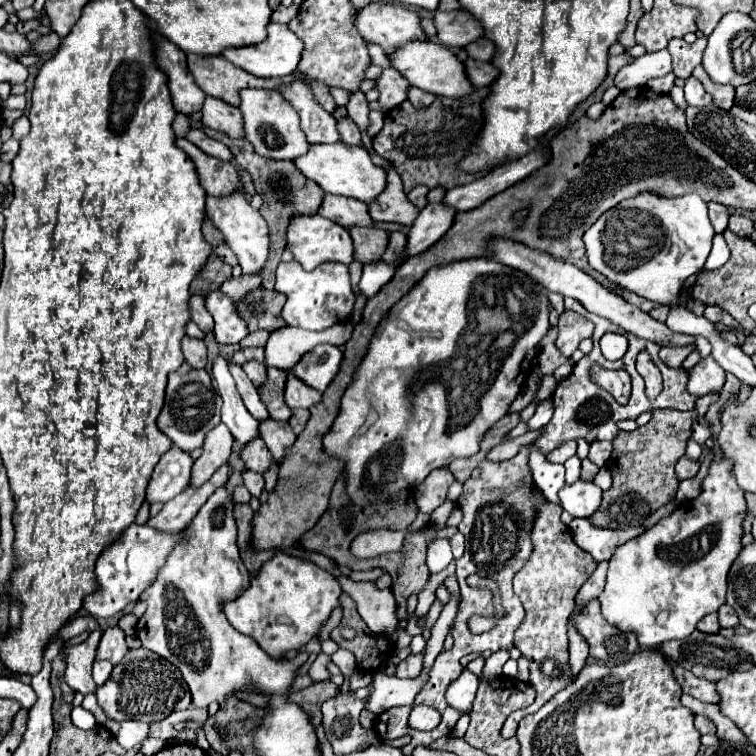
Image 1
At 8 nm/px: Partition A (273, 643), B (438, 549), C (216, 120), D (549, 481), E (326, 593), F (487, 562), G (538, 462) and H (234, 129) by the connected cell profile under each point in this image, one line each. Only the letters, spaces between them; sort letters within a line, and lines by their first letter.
A E
B
C H
D G
F

